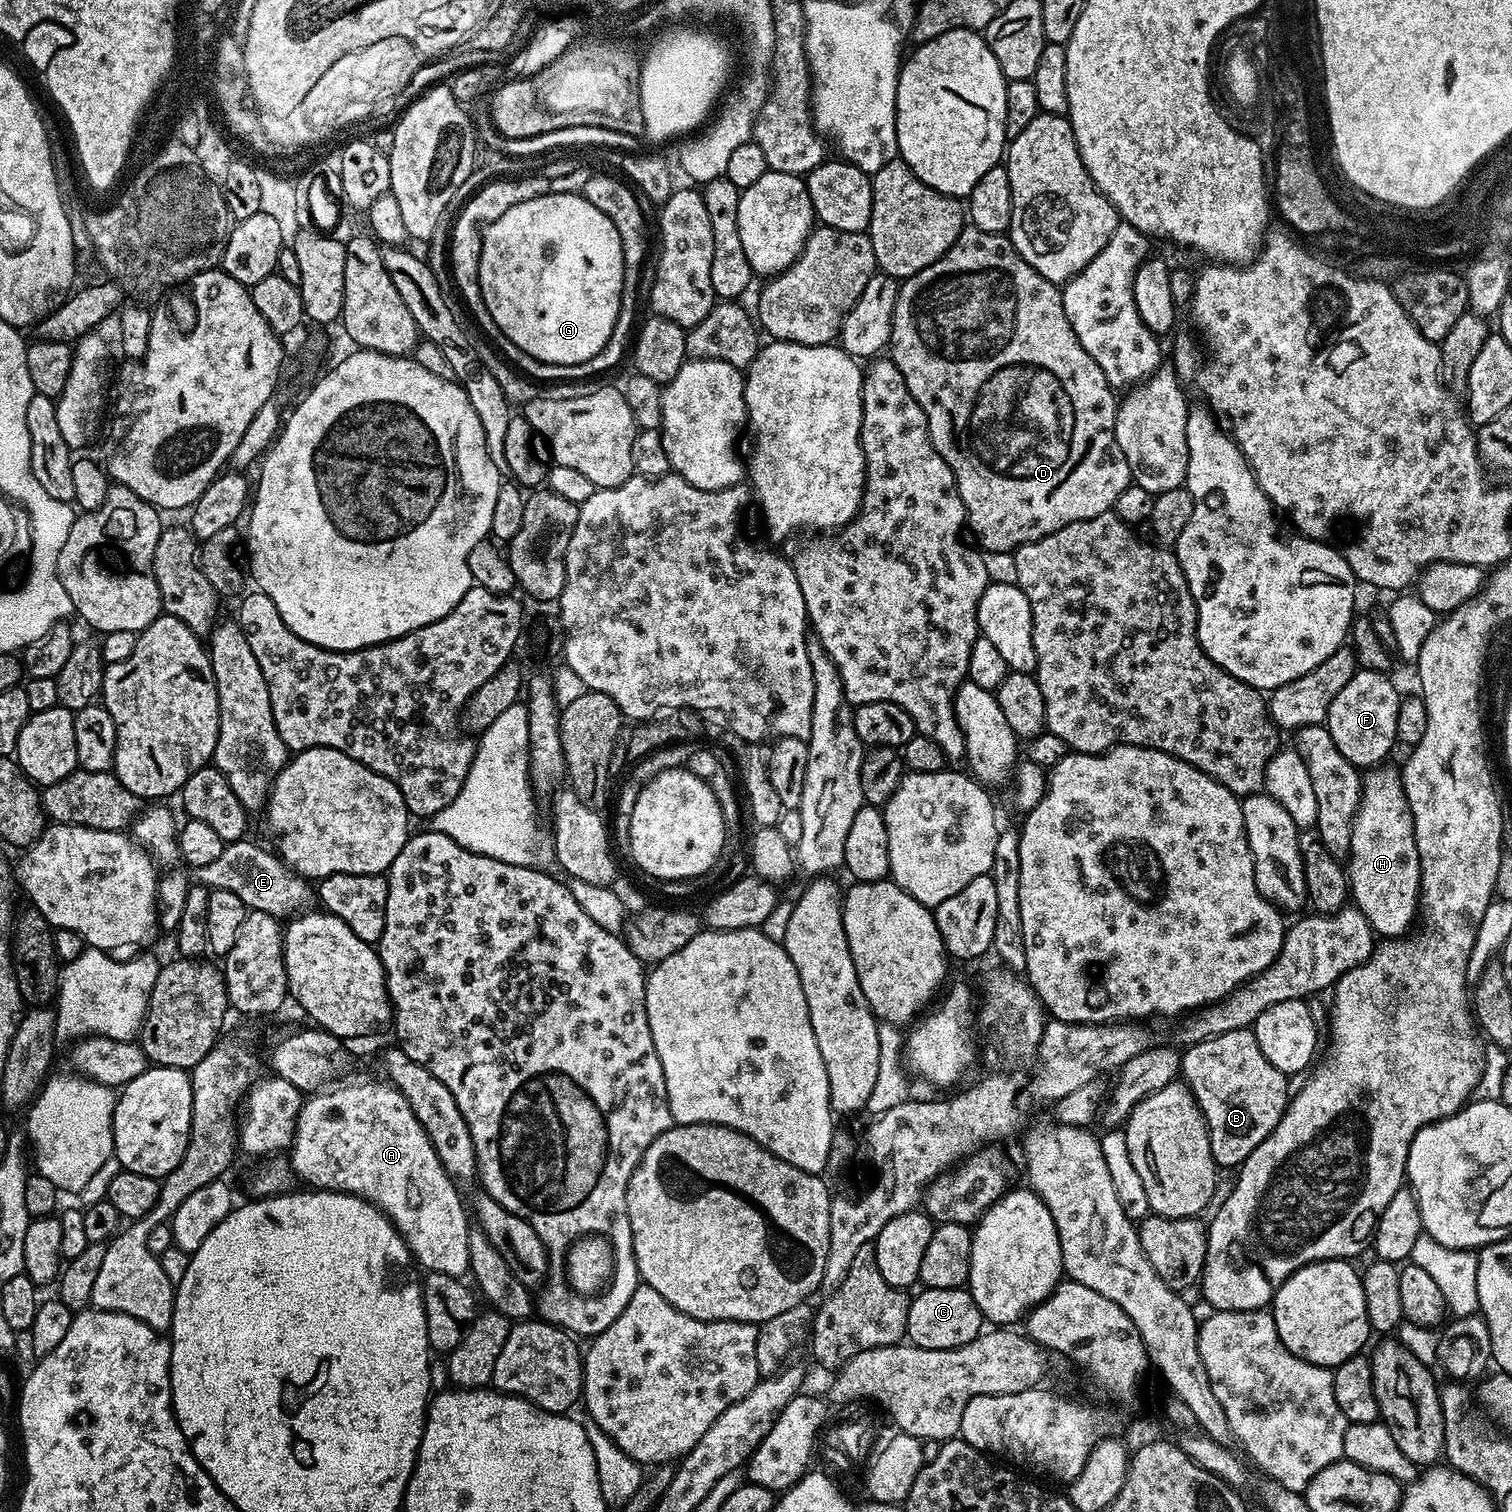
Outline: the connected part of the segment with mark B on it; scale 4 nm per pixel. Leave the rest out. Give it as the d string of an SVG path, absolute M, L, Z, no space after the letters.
M1251 1027L1232 1029L1189 1045L1182 1056L1182 1076L1200 1104L1200 1112L1208 1124L1212 1156L1221 1169L1235 1169L1244 1163L1245 1158L1272 1133L1274 1126L1278 1126L1290 1099L1289 1077L1270 1066L1266 1054L1262 1054L1258 1046L1255 1031Z

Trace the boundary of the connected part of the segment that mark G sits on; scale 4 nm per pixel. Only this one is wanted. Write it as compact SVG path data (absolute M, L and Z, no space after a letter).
M567 190L548 192L544 196L530 198L526 202L518 202L514 206L510 206L510 210L506 210L506 214L502 214L502 218L498 218L484 229L482 254L480 255L480 289L490 318L494 318L494 322L498 322L502 334L506 334L506 338L510 338L510 342L514 342L514 346L520 347L526 354L530 354L542 362L574 364L594 358L594 354L598 354L598 350L602 350L602 346L606 346L606 342L614 330L614 322L618 318L623 286L623 266L622 242L618 230L614 230L614 222L610 222L610 218L606 218L606 214L602 214L602 210L598 210L598 206L590 206L590 202L582 194L576 193L575 196L574 193L567 192Z

